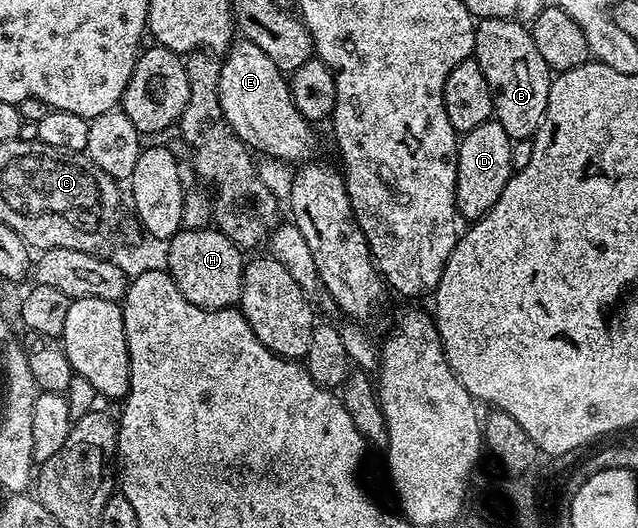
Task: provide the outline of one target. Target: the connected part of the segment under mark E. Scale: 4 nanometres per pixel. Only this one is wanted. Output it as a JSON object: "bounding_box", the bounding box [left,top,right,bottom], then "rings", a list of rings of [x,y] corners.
{"bounding_box":[218,38,313,165],"rings":[[[238,38],[224,52],[221,62],[221,72],[218,79],[219,104],[222,105],[222,117],[234,132],[254,152],[262,151],[273,159],[286,159],[292,165],[300,164],[310,158],[309,150],[313,147],[313,131],[309,120],[295,109],[295,101],[289,92],[289,80],[286,72],[276,67],[274,61],[263,53],[262,49],[253,45],[251,41]]]}

